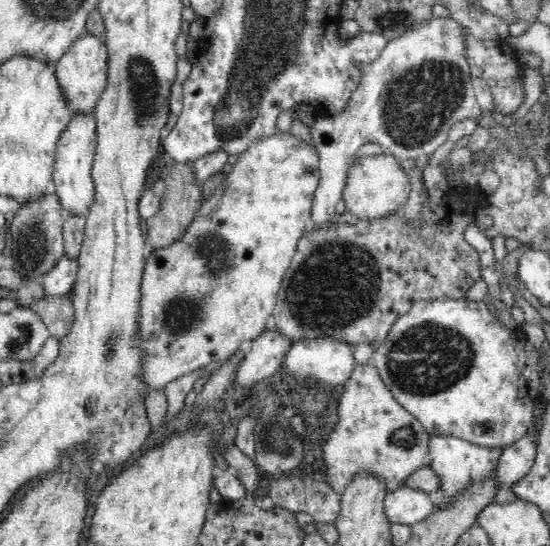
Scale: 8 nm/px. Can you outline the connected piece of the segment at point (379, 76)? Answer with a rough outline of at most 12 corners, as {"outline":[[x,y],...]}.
{"outline":[[433,17],[363,67],[344,112],[310,132],[310,227],[336,214],[348,162],[398,160],[480,120],[466,30]]}

